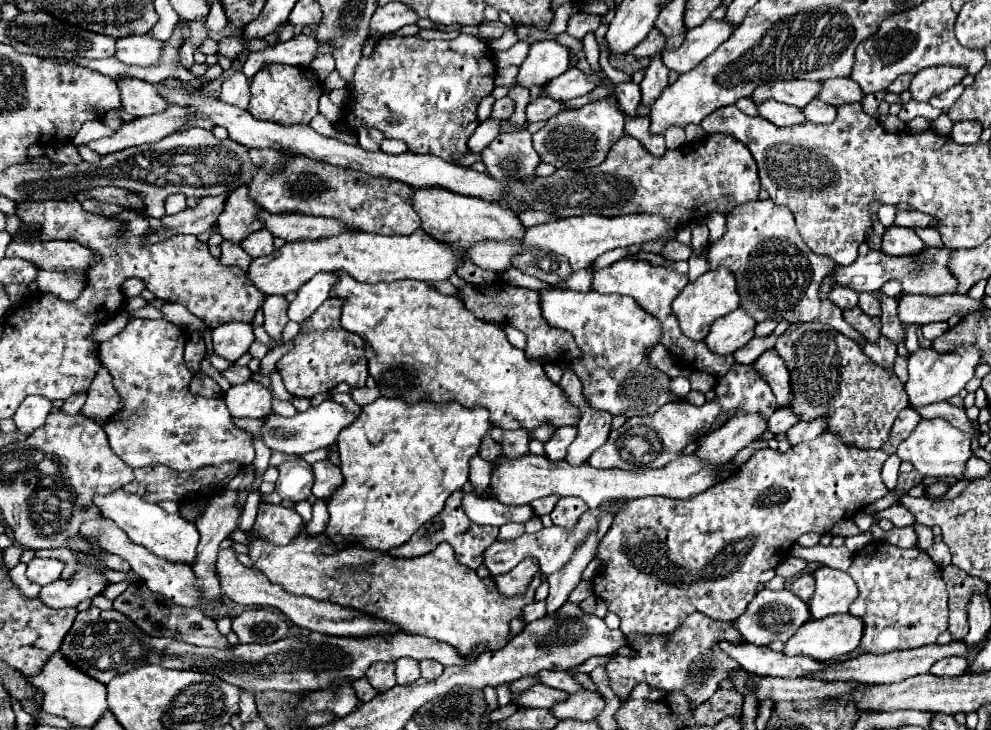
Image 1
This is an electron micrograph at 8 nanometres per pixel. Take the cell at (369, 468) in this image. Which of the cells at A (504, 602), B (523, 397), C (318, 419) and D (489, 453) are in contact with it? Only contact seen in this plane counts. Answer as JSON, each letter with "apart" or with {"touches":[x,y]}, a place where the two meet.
{"A":{"touches":[345,547]},"B":{"touches":[442,403]},"C":{"touches":[344,427]},"D":{"touches":[480,443]}}

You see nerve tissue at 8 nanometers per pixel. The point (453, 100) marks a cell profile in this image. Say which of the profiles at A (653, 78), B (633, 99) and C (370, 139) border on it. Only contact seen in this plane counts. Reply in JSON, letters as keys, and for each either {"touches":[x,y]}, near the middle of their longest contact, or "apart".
{"A":"apart","B":"apart","C":{"touches":[373,128]}}

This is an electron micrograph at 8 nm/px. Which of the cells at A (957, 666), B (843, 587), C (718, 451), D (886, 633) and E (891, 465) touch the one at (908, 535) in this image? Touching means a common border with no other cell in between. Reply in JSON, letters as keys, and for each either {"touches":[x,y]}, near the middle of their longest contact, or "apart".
{"A":"apart","B":"apart","C":"apart","D":{"touches":[893,544]},"E":"apart"}

